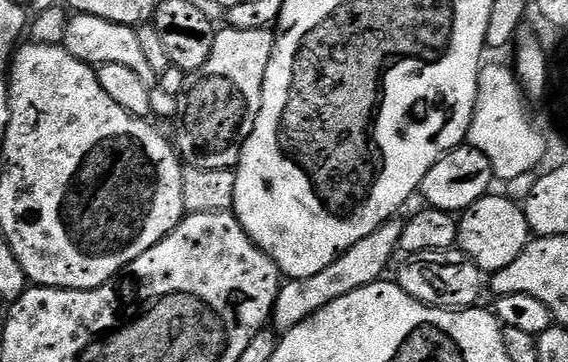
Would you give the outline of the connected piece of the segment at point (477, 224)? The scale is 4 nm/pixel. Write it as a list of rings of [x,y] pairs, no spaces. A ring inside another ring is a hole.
[[[496,192],[475,200],[475,204],[460,215],[457,223],[457,246],[482,272],[507,268],[507,264],[511,264],[530,241],[531,231],[524,209]]]

